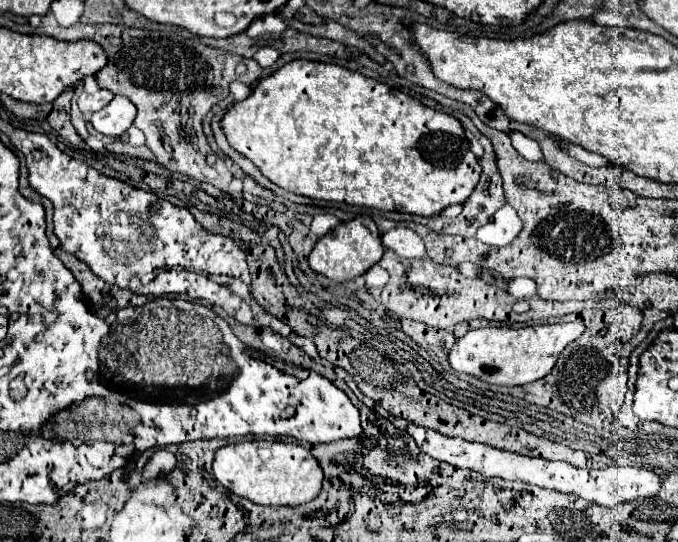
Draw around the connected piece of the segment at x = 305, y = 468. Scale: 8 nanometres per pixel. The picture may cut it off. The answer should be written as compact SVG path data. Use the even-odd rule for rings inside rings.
M242 441L226 445L216 453L214 475L230 493L268 507L298 507L314 501L324 481L324 473L312 453L298 443L284 441ZM260 449L266 451L266 455L262 455Z

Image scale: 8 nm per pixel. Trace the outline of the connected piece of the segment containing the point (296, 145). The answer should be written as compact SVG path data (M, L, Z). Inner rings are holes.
M292 61L288 65L284 65L282 69L278 69L276 73L272 73L270 77L262 77L250 97L246 97L244 101L234 103L226 115L220 121L222 131L228 139L228 143L240 151L244 157L248 157L264 177L268 177L272 183L276 183L278 187L310 197L310 199L320 199L320 201L342 201L348 205L364 205L364 207L374 207L380 211L400 211L400 213L416 213L416 215L424 215L424 217L432 217L434 213L446 209L448 205L454 203L464 203L470 193L474 191L478 179L480 179L480 165L476 155L470 151L470 145L466 141L464 129L460 125L460 121L448 113L440 113L434 111L426 105L422 105L420 101L412 99L410 95L404 95L398 89L390 89L388 85L374 81L370 77L364 77L360 73L352 73L344 67L332 65L332 63L316 63L316 61Z

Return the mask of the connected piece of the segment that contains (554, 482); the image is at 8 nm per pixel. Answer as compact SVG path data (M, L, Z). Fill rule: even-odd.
M408 423L406 427L408 435L416 441L416 445L420 447L420 451L428 453L430 457L438 459L438 461L446 461L454 467L460 469L472 469L484 477L502 477L508 481L524 481L536 487L544 487L544 489L554 489L558 493L570 493L570 495L578 495L590 503L596 503L600 507L616 507L620 503L632 501L632 499L644 499L644 497L654 497L658 495L662 481L654 471L648 469L636 469L636 467L606 467L606 469L582 469L582 467L574 467L570 463L562 463L562 461L544 461L544 459L532 459L532 457L524 457L518 453L510 453L510 451L502 451L502 449L494 449L490 445L482 445L482 443L468 443L464 439L456 439L456 437L446 437L438 431L432 429L424 429L424 427L416 427L412 423Z

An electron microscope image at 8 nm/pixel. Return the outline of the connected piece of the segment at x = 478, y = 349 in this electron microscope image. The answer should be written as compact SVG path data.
M556 323L530 327L486 327L468 331L448 353L450 365L458 373L474 375L494 385L526 385L546 377L558 361L562 349L584 333L584 323Z

